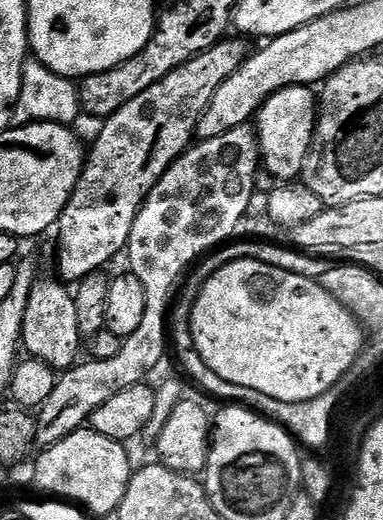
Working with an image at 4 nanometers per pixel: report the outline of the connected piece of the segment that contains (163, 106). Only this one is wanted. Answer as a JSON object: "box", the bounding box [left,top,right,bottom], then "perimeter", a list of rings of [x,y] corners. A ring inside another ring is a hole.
{"box":[56,36,250,284],"perimeter":[[[228,36],[223,40],[216,42],[206,52],[202,52],[198,56],[194,56],[186,64],[182,64],[178,68],[174,68],[172,72],[166,76],[162,76],[162,80],[158,80],[158,84],[150,84],[150,88],[146,88],[146,92],[142,92],[142,96],[134,96],[134,100],[130,100],[130,104],[122,104],[122,108],[118,108],[118,112],[114,112],[110,117],[103,119],[100,135],[96,138],[96,143],[90,146],[84,159],[84,171],[80,174],[78,184],[74,188],[74,192],[70,196],[70,200],[66,204],[66,208],[60,213],[60,221],[58,223],[58,231],[60,230],[60,259],[57,260],[56,266],[60,269],[59,277],[65,283],[75,284],[81,282],[86,276],[103,271],[104,265],[111,260],[115,254],[123,255],[128,249],[128,241],[130,240],[130,228],[134,228],[134,220],[138,216],[140,207],[143,206],[148,198],[148,193],[158,184],[158,180],[163,174],[172,167],[173,162],[193,145],[196,125],[201,116],[204,115],[204,109],[210,104],[210,100],[214,96],[214,92],[223,82],[233,74],[237,68],[241,66],[244,59],[250,53],[249,43],[240,36]]]}

